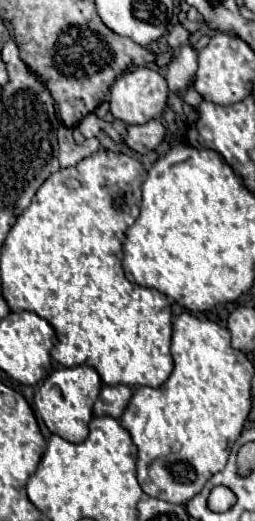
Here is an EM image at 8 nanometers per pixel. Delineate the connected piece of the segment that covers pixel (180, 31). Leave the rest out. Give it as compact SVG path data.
M181 25L173 27L169 31L169 45L171 47L183 47L183 45L189 45L189 31Z

